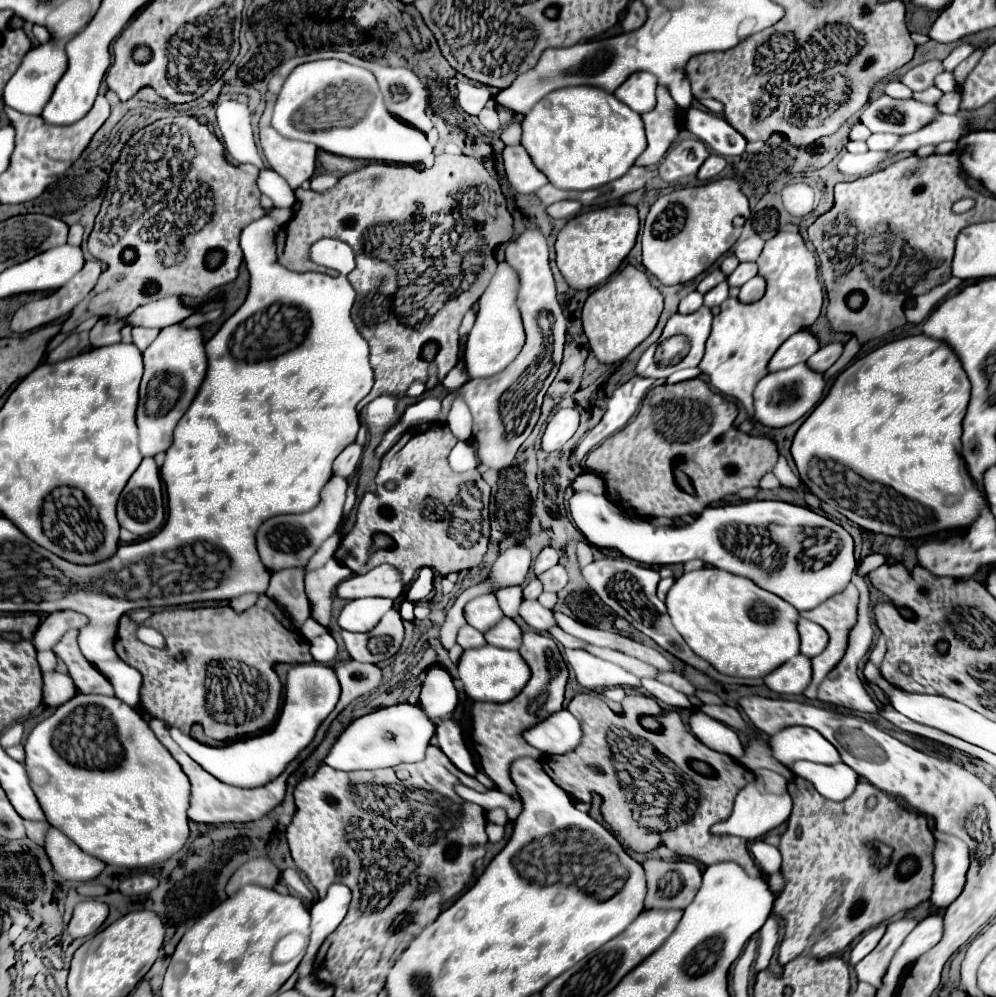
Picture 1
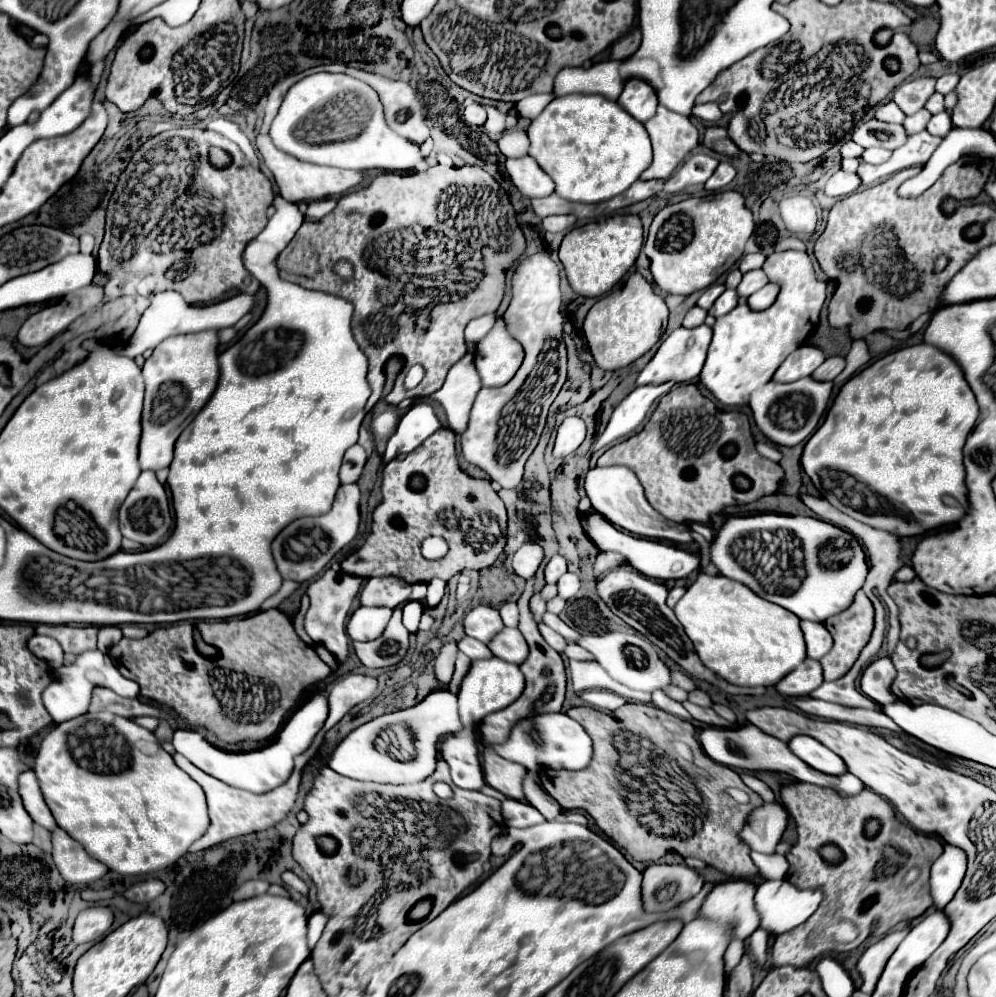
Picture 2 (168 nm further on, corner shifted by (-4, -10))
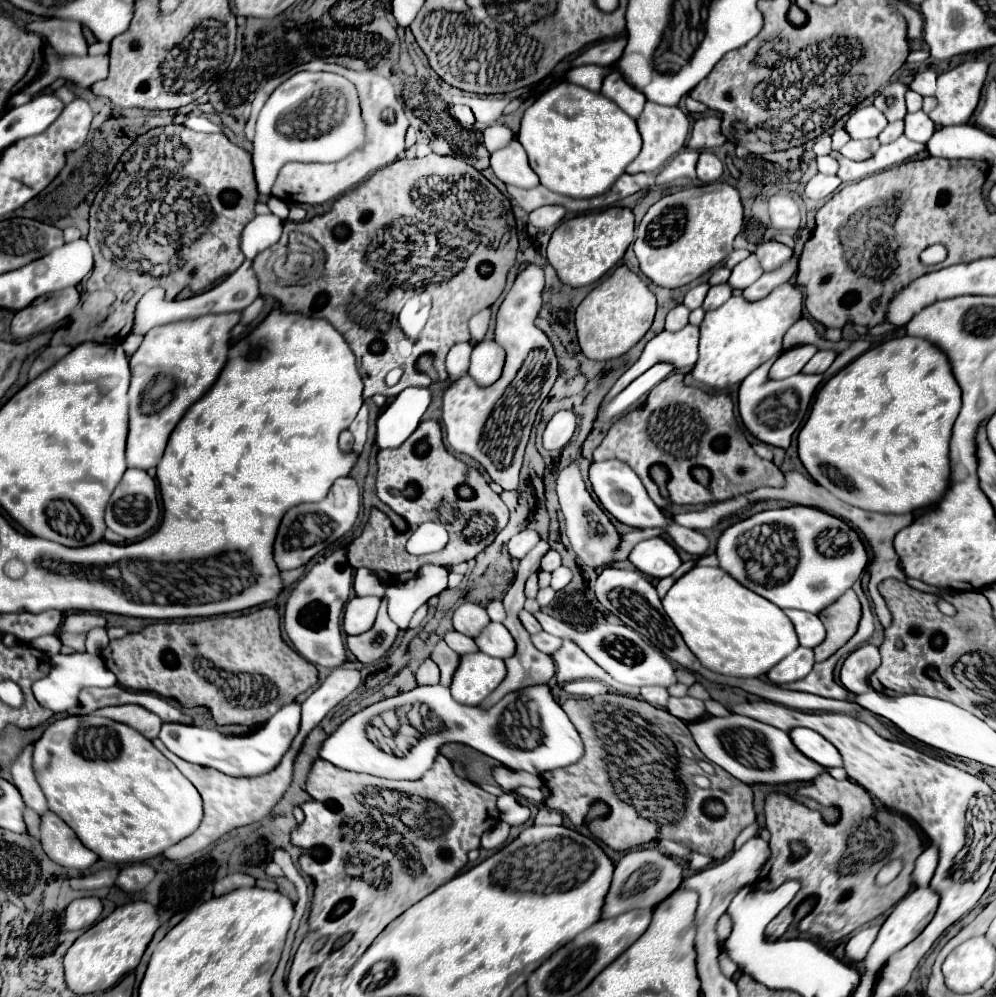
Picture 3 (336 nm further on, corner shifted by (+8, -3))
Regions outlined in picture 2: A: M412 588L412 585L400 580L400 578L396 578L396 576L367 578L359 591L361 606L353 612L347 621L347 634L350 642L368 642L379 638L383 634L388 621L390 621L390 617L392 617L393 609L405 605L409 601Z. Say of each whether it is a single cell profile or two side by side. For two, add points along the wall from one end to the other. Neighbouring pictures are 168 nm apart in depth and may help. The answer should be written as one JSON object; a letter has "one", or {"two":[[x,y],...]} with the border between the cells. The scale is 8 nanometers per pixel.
{"A":{"two":[[361,606],[387,606],[392,609]]}}

